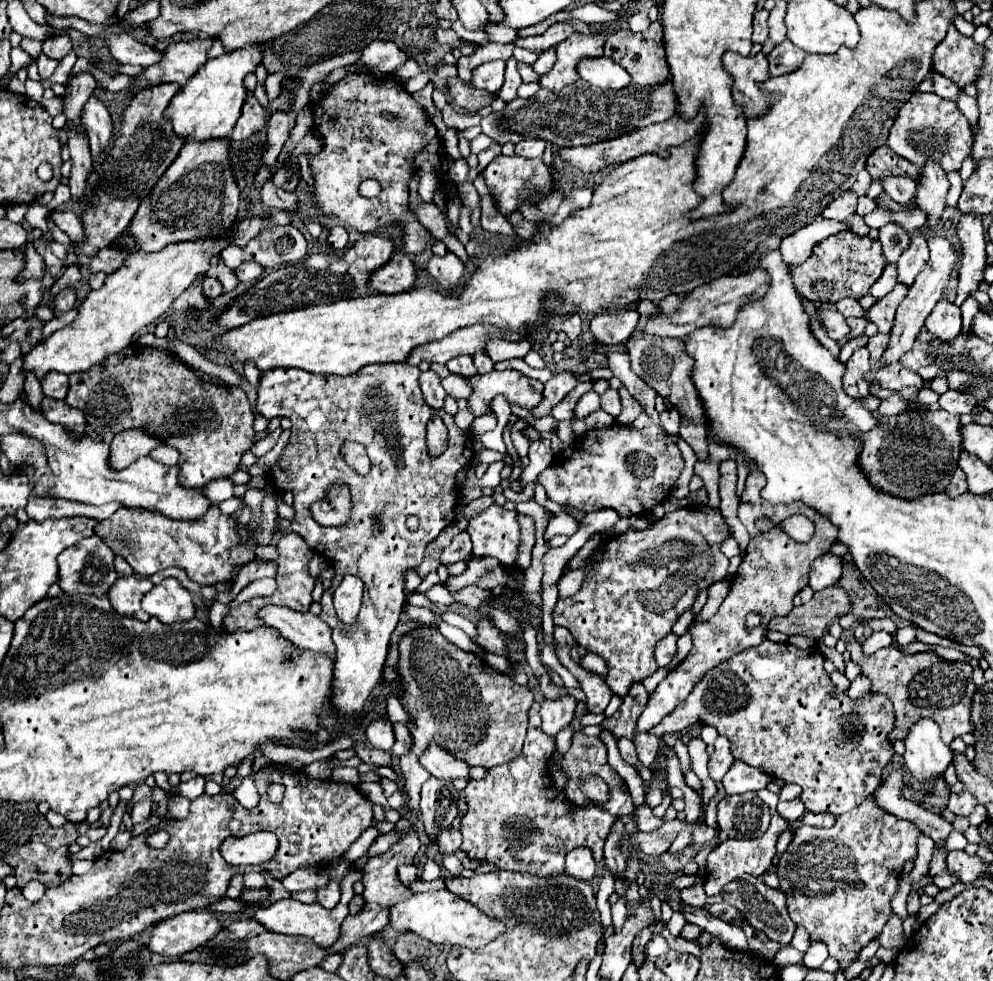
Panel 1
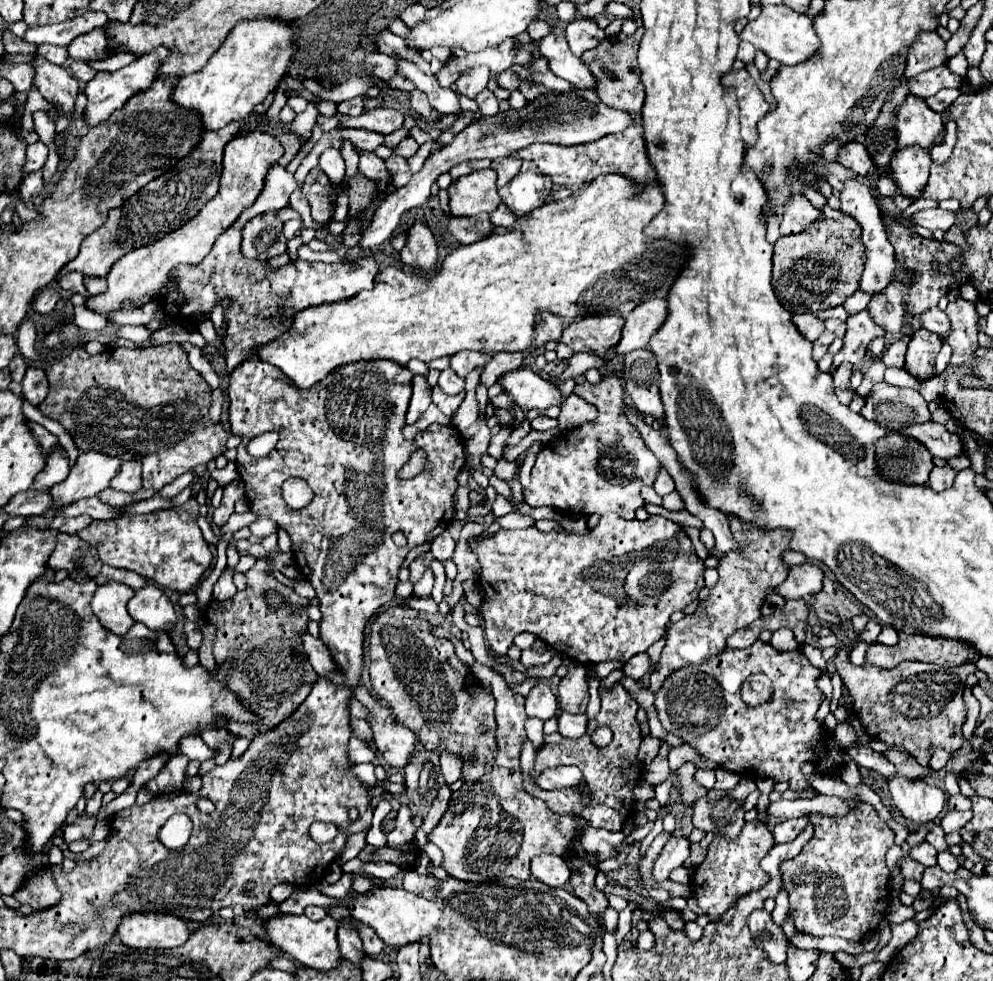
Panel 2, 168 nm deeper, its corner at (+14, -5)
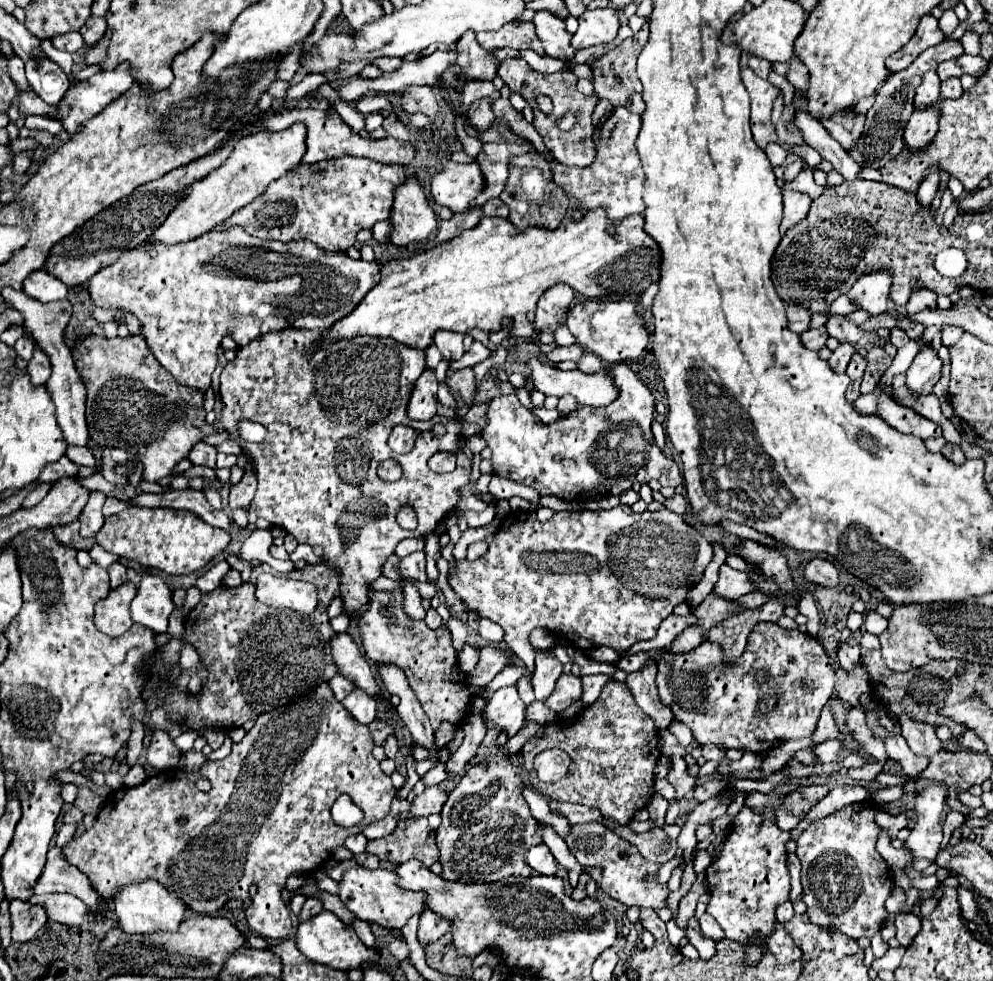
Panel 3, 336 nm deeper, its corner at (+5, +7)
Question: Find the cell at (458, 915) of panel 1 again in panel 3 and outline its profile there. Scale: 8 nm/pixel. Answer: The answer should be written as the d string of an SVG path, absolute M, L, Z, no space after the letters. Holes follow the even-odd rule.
M352 867L344 871L340 879L338 897L358 919L368 923L380 923L382 927L390 929L402 929L412 915L422 915L428 907L424 891L402 889L398 885L398 873L394 869L382 869L382 867L376 871L368 871L362 867Z

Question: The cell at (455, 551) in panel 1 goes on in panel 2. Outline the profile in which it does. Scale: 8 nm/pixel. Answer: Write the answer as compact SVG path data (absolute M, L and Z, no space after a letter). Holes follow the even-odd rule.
M423 553L419 555L411 565L409 565L409 581L415 583L421 575L423 575L423 569L433 561L433 555L431 553Z

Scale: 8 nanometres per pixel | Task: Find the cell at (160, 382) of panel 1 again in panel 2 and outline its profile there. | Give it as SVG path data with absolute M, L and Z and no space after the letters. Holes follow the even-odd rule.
M179 343L133 351L113 347L97 355L89 355L83 347L77 347L57 363L49 365L45 373L49 379L49 395L39 405L41 413L59 421L81 451L101 451L119 457L121 461L141 461L145 489L159 491L195 465L205 465L227 451L227 431L221 423L213 425L209 421L211 393L207 391L207 383L189 365L187 353Z

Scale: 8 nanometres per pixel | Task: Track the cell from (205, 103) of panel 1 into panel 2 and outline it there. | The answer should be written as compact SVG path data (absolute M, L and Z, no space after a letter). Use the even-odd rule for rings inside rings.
M257 17L239 23L201 71L179 79L173 89L173 101L187 111L199 113L207 131L247 117L283 79L293 61L293 37L295 31L291 23L283 19Z

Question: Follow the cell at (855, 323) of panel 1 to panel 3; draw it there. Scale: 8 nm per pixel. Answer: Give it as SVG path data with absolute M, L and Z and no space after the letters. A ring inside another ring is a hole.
M818 327L818 329L810 329L810 331L802 333L800 337L802 337L802 343L804 343L808 349L818 351L818 349L822 349L822 347L826 345L826 341L828 341L828 331L826 331L824 327Z

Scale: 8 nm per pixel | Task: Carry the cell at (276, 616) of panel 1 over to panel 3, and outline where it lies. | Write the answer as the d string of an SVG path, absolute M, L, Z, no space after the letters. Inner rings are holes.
M336 633L330 639L330 645L332 645L332 659L334 659L336 667L338 667L338 673L344 675L346 679L350 679L358 689L368 693L378 703L384 703L386 705L386 717L390 721L400 719L398 717L398 709L390 703L390 699L386 699L382 695L382 689L380 689L380 685L374 679L370 663L362 655L362 651L354 643L354 639L348 633Z

